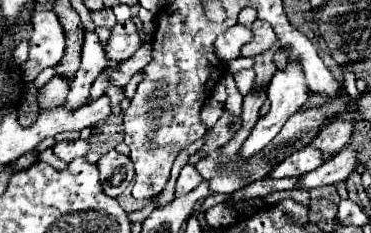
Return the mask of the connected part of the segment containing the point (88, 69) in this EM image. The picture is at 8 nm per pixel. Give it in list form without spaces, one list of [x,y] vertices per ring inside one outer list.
[[[85,32],[85,42],[83,42],[83,54],[81,54],[81,68],[77,70],[69,96],[63,104],[65,110],[77,110],[87,102],[89,88],[99,76],[99,72],[107,68],[103,46],[99,44],[99,38],[95,32]]]

